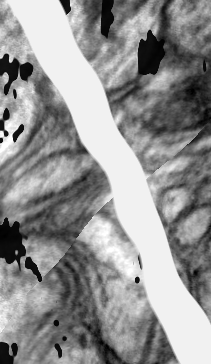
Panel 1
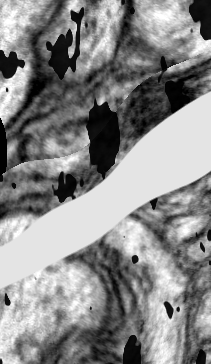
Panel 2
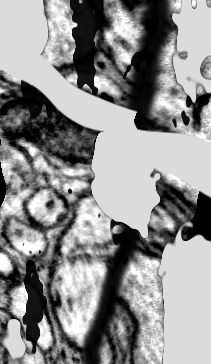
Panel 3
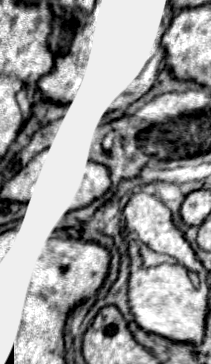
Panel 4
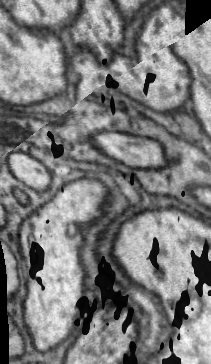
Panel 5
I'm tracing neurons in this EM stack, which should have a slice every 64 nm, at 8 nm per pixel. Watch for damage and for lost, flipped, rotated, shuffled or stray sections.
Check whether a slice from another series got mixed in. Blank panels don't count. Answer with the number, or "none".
none

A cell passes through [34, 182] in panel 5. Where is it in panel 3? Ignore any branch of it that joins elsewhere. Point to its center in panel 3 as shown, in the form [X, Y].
[49, 210]

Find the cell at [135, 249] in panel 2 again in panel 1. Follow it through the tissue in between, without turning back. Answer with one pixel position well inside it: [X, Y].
[121, 312]

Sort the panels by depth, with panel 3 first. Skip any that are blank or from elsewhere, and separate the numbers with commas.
3, 4, 1, 2, 5

